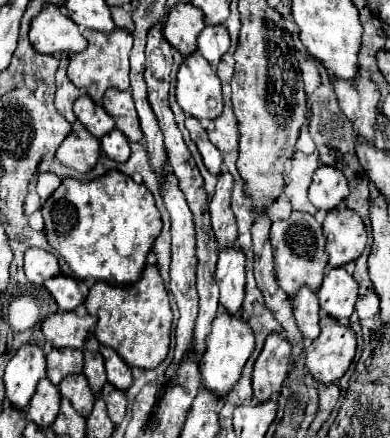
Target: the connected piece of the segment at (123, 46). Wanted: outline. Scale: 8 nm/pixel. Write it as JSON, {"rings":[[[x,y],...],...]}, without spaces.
{"rings":[[[87,29],[83,31],[83,35],[87,39],[87,49],[69,59],[67,77],[71,79],[71,83],[89,93],[95,103],[101,103],[101,97],[109,87],[115,87],[119,91],[129,89],[129,53],[133,47],[133,35],[125,29],[115,29],[107,35]]]}

